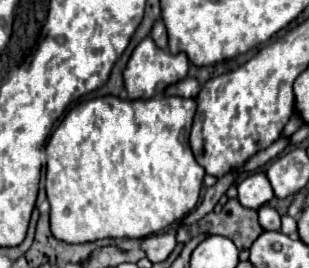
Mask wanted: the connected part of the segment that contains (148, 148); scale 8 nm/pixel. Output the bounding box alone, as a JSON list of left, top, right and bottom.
[46,94,206,244]

